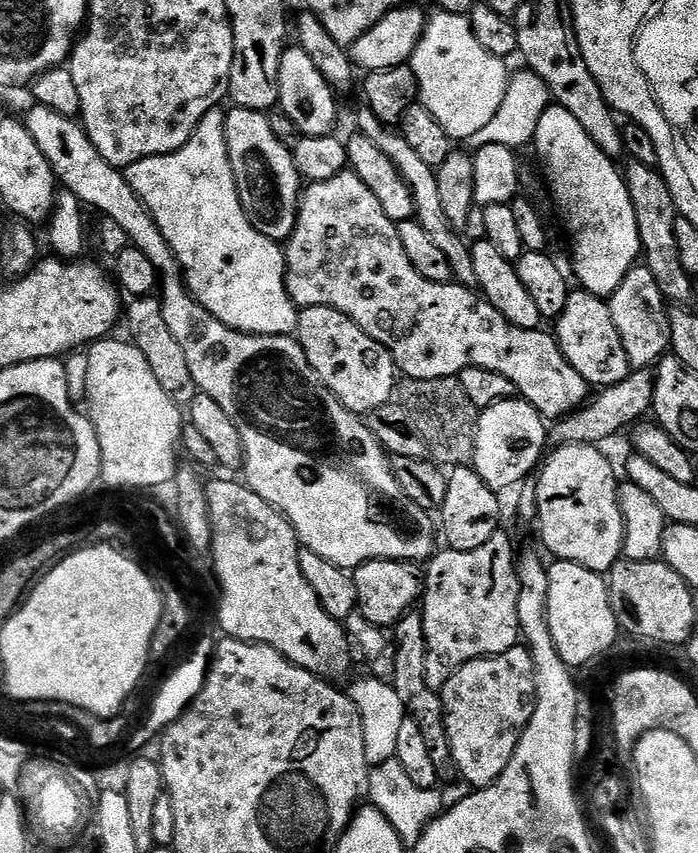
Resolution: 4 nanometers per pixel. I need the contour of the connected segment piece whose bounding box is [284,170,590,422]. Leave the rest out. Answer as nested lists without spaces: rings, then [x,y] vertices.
[[[351,170],[342,171],[326,182],[309,183],[303,189],[300,197],[300,213],[296,215],[296,225],[284,248],[284,266],[288,277],[288,293],[292,301],[295,302],[297,309],[303,310],[321,304],[346,314],[346,318],[350,318],[366,334],[370,334],[370,338],[374,338],[374,342],[378,342],[392,355],[397,369],[407,379],[429,380],[430,378],[446,378],[447,376],[459,377],[460,372],[467,368],[492,370],[494,374],[502,374],[502,378],[508,378],[510,382],[514,382],[517,393],[527,404],[534,406],[534,410],[538,410],[538,414],[548,422],[555,422],[561,420],[563,416],[569,416],[571,412],[583,408],[590,399],[590,385],[586,382],[586,378],[582,378],[582,374],[578,374],[578,370],[574,370],[574,366],[570,366],[570,362],[566,362],[560,349],[560,343],[556,341],[556,337],[551,331],[544,332],[545,330],[540,328],[514,326],[506,318],[502,318],[502,314],[498,314],[498,310],[494,310],[492,303],[484,299],[483,295],[477,294],[473,289],[465,288],[462,284],[455,282],[439,284],[422,278],[422,274],[418,274],[418,270],[414,270],[414,266],[410,266],[410,258],[406,258],[406,250],[402,250],[402,238],[397,221],[390,219],[386,210],[382,210],[378,198],[374,198],[374,190],[370,190],[370,186],[366,186],[366,182],[362,182],[362,178],[358,178],[356,173]]]

